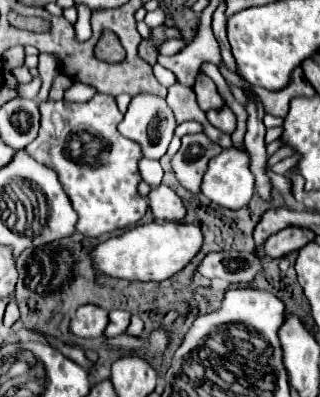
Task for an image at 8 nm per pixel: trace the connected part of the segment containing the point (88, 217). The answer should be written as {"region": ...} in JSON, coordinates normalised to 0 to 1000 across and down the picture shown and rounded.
{"region":[[[300,234],[281,254],[269,259],[219,259],[219,254],[125,254],[119,259],[131,300],[125,300],[125,335],[119,345],[81,370],[81,380],[131,416],[169,426],[244,537],[244,562],[238,582],[269,592],[269,597],[313,597],[325,587],[350,587],[369,577],[406,577],[419,572],[450,537],[463,531],[456,501],[431,486],[431,461],[444,456],[431,406],[450,395],[444,370],[388,345],[369,330],[369,310],[381,305],[381,285],[363,270],[356,244]]]}

